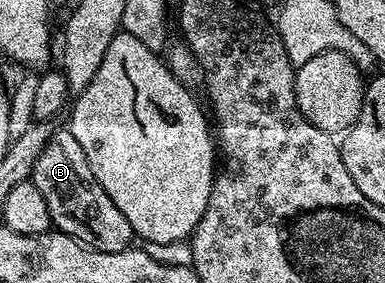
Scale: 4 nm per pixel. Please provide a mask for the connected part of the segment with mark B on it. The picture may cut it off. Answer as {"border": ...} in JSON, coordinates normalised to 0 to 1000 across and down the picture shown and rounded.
{"border":[[[138,459],[119,527],[109,527],[109,555],[99,555],[86,590],[78,640],[99,668],[99,682],[109,682],[119,739],[130,739],[143,813],[265,894],[306,894],[345,869],[338,781],[327,781],[317,739],[306,739],[306,724],[286,710],[275,668],[255,654],[255,625],[244,625],[234,569],[223,569],[223,541],[213,541],[213,512],[192,498],[184,459]]]}

